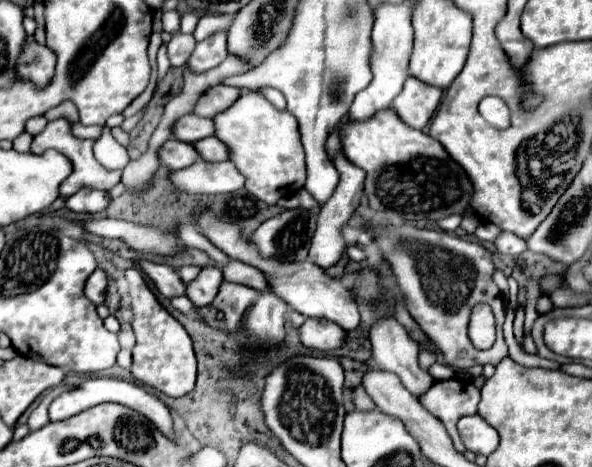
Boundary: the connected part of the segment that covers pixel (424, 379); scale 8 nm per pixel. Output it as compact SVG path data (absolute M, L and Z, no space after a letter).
M393 316L379 318L377 322L373 322L371 330L369 330L369 340L371 340L371 346L373 346L375 368L397 374L413 396L419 396L419 392L427 392L427 388L433 384L433 378L429 376L429 372L419 368L417 342L407 334L407 330Z

